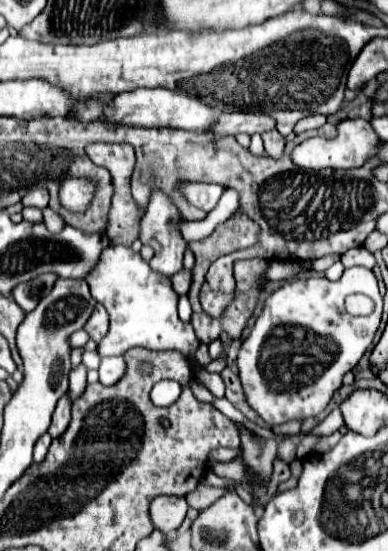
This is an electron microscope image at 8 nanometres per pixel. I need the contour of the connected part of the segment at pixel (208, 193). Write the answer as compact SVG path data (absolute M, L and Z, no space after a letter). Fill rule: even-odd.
M182 182L178 188L180 188L180 194L192 206L202 208L204 212L210 212L218 204L224 192L224 188L218 184L202 184L202 182Z

